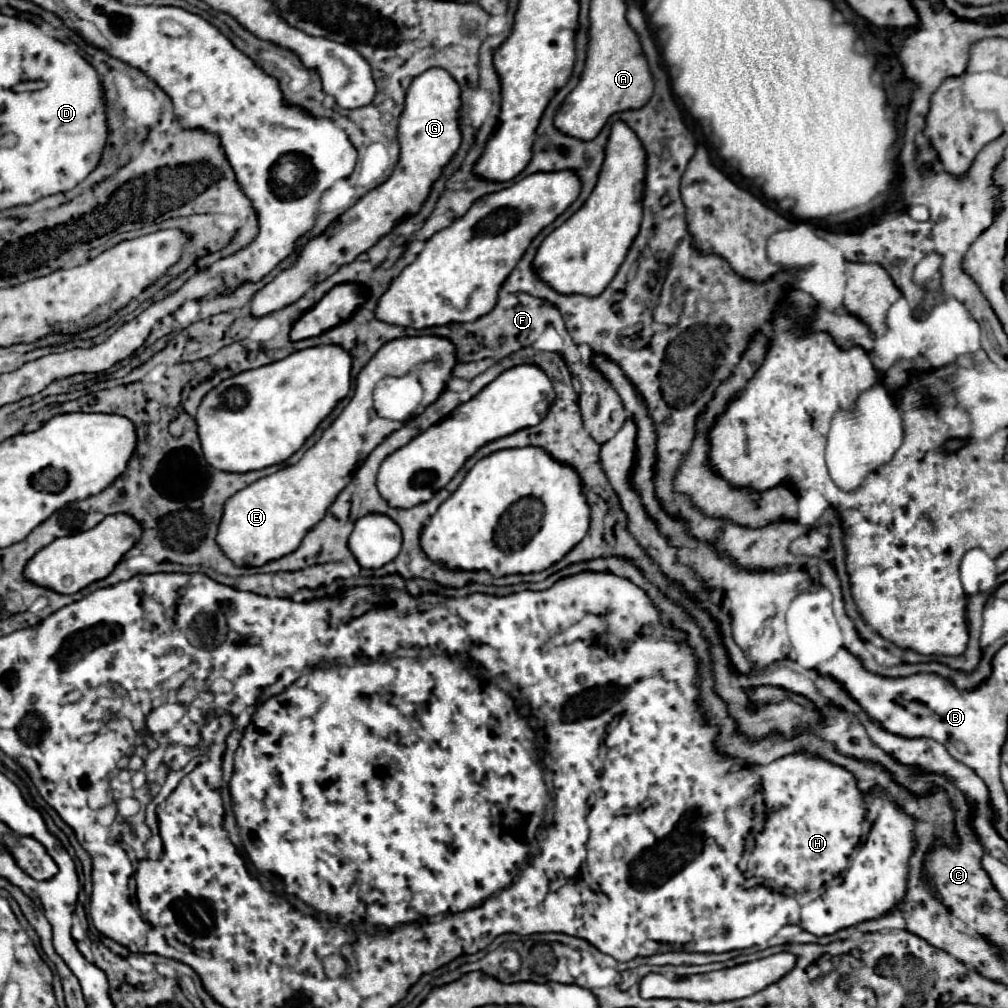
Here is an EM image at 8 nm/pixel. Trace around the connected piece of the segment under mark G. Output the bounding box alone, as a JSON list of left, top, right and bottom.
[251,69,461,317]

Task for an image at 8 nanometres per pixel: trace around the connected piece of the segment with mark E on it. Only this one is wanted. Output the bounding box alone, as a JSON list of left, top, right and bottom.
[217,335,457,567]

